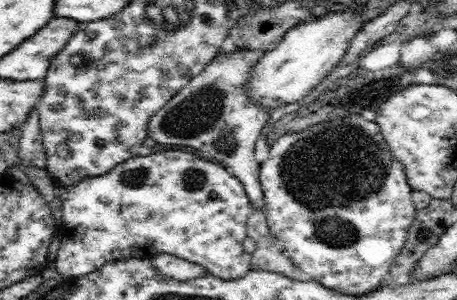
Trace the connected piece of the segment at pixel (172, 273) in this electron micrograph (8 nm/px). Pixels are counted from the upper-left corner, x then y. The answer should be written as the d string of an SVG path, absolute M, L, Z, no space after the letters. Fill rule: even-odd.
M168 253L155 254L151 259L152 266L157 271L157 274L160 277L165 277L165 279L188 281L188 279L200 277L200 275L208 272L204 267L196 263L191 263L186 259L181 259Z

